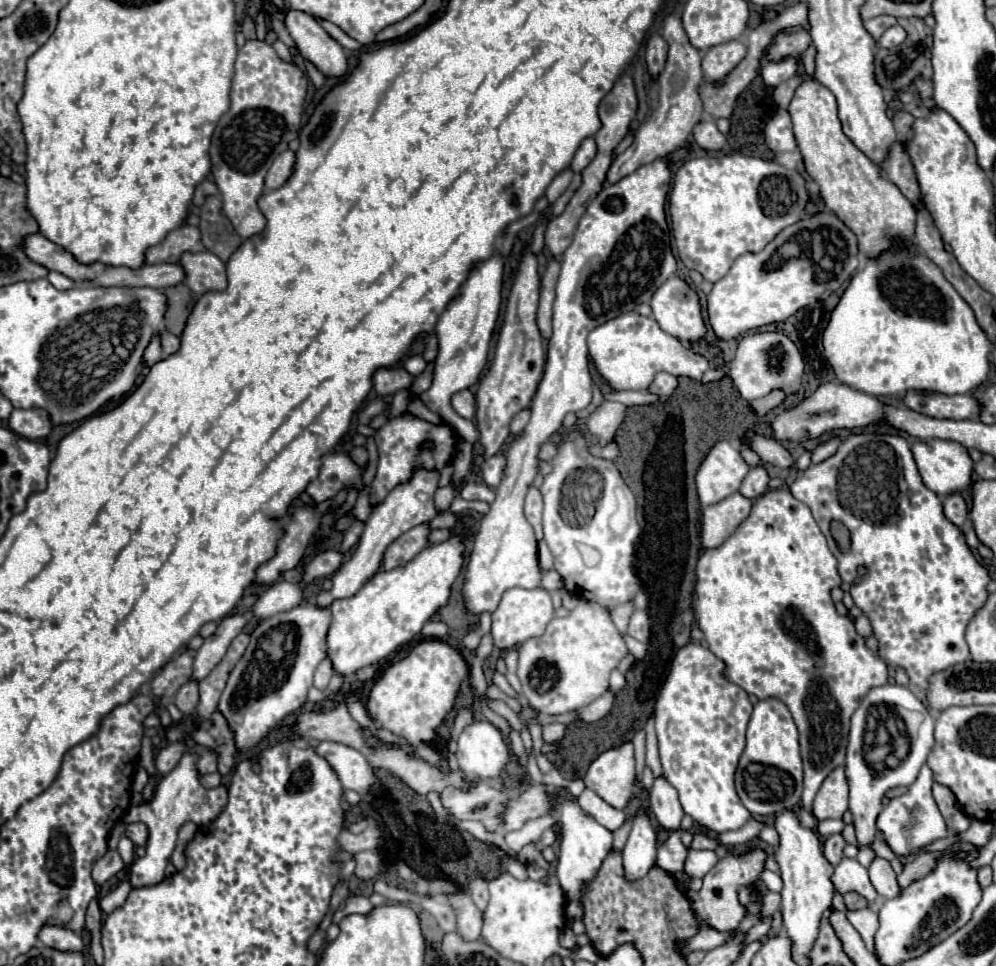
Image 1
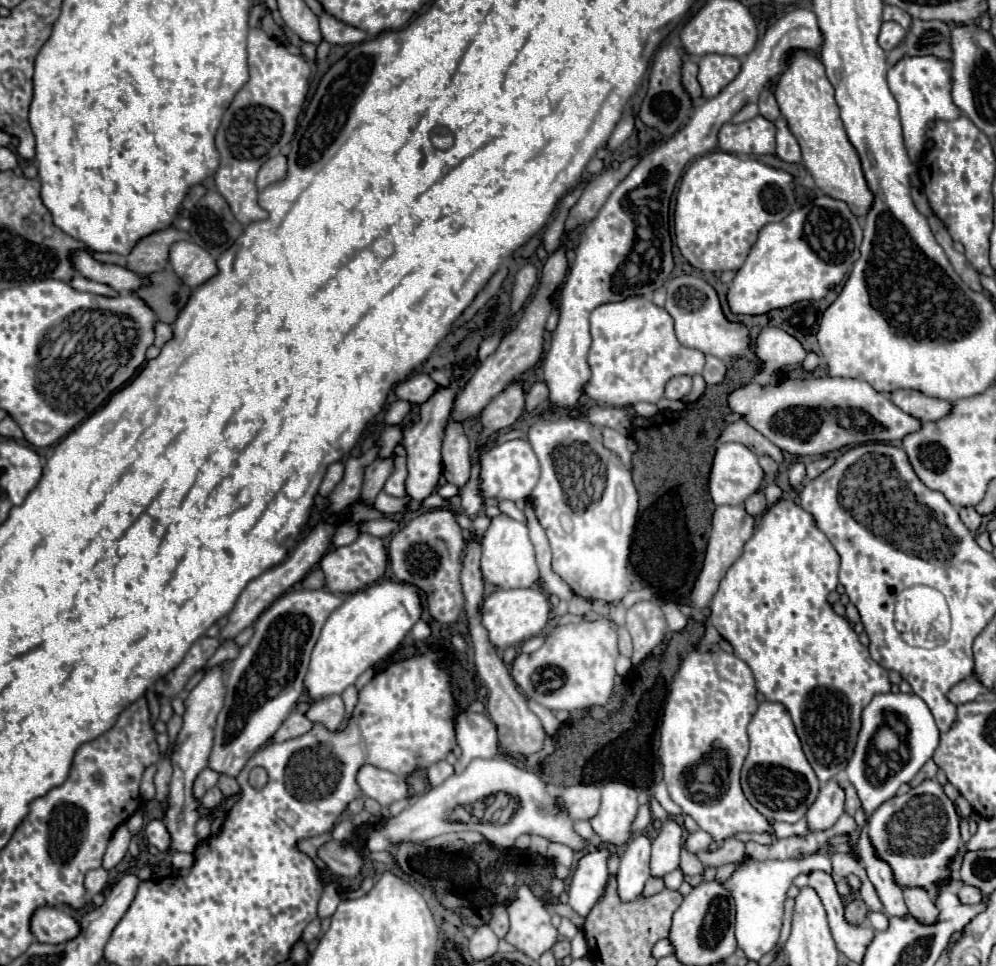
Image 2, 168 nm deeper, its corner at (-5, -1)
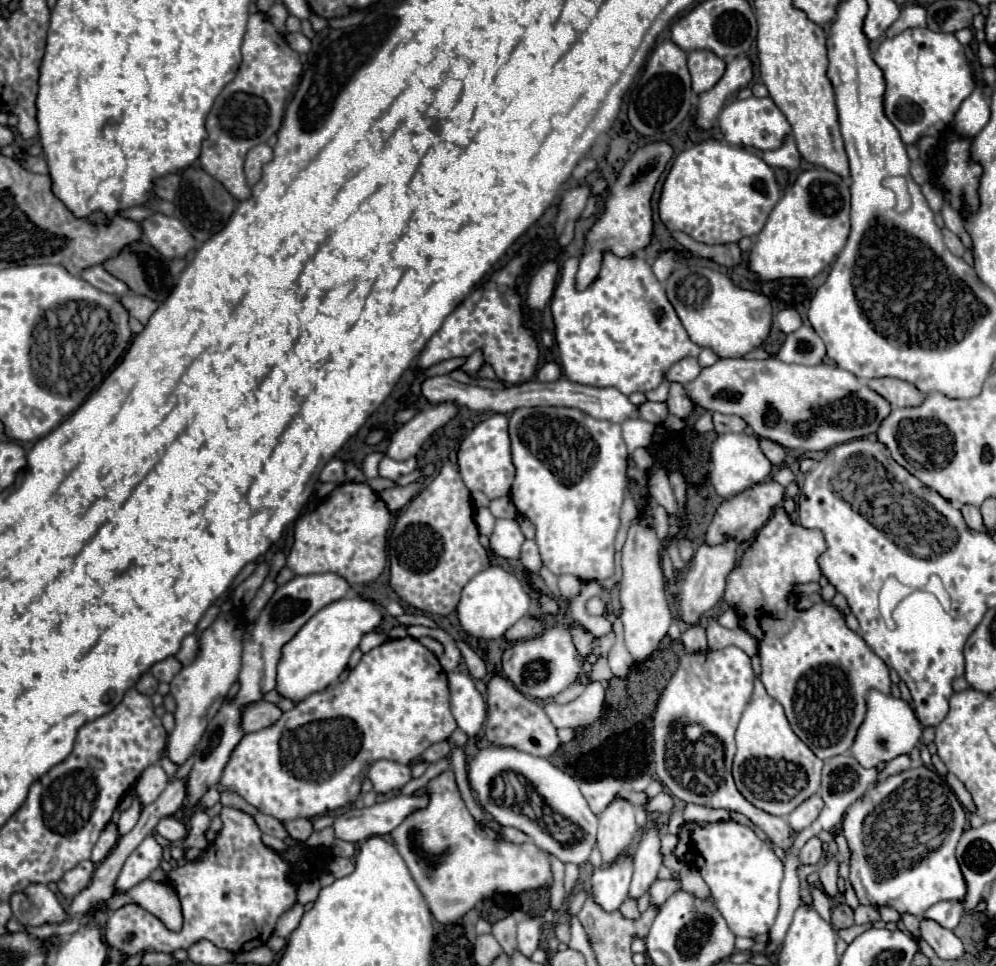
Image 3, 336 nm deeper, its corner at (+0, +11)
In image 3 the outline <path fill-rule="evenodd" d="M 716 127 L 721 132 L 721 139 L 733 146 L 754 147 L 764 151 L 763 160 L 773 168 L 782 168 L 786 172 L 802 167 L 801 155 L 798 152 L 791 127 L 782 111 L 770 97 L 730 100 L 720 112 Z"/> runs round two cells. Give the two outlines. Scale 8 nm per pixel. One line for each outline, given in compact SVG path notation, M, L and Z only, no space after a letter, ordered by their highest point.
M770 97L730 100L720 112L716 127L721 132L721 139L733 146L754 147L757 150L775 150L782 145L787 134L791 133L790 123Z
M787 134L782 145L775 150L764 151L763 160L773 168L782 168L786 172L802 167L801 155L798 152L794 137Z

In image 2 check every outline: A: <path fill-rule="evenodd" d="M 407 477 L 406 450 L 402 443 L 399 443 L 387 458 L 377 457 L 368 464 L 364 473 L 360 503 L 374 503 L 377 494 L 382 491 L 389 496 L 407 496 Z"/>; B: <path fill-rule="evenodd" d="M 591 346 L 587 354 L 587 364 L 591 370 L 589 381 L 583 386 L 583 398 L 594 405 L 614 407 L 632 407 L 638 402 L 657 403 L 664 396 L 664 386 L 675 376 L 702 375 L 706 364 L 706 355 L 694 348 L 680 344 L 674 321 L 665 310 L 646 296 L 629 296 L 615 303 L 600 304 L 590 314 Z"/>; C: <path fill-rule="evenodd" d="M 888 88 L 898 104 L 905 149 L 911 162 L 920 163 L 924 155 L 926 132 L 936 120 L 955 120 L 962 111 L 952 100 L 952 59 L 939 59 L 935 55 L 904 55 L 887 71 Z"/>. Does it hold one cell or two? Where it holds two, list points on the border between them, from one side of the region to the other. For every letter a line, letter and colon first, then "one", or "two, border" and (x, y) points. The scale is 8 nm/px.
A: two, border (393, 451), (395, 454), (394, 469), (383, 484), (384, 490)
B: one
C: one

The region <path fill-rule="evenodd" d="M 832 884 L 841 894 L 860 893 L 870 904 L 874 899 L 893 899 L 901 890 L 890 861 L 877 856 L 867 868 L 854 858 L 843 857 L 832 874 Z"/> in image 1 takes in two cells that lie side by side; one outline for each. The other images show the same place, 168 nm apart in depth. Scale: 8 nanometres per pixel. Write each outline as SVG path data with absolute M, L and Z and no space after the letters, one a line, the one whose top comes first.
M874 856L874 860L867 867L870 883L878 893L880 899L893 899L900 893L900 886L897 883L897 874L890 864L890 861L882 857Z
M842 858L840 864L835 867L834 874L832 874L832 884L835 887L835 891L841 894L849 893L850 891L860 893L870 904L874 903L874 899L880 899L872 883L870 883L867 868L864 868L854 858Z

